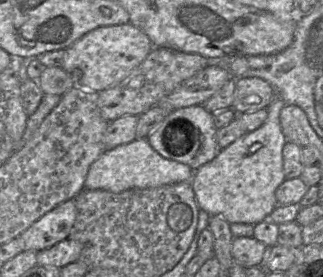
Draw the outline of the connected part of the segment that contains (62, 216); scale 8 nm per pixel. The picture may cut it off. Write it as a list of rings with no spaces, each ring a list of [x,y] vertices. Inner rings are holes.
[[[74,198],[55,206],[20,235],[24,241],[24,250],[41,251],[67,239],[76,215]]]

